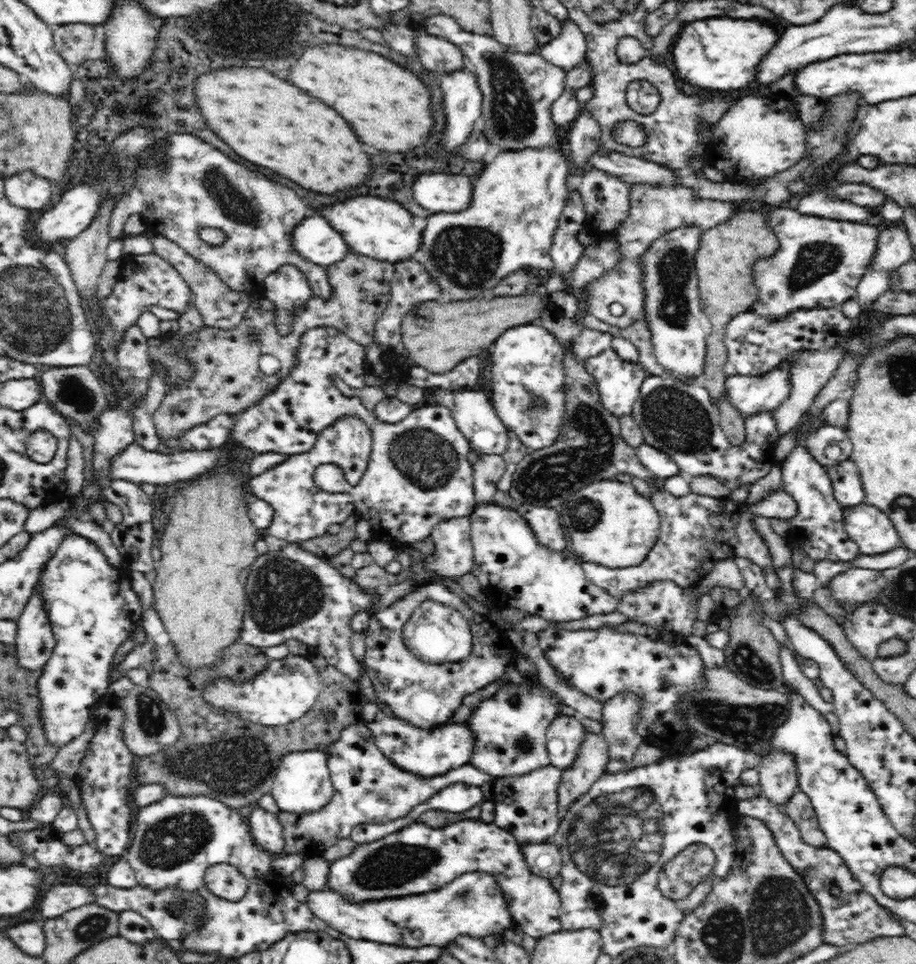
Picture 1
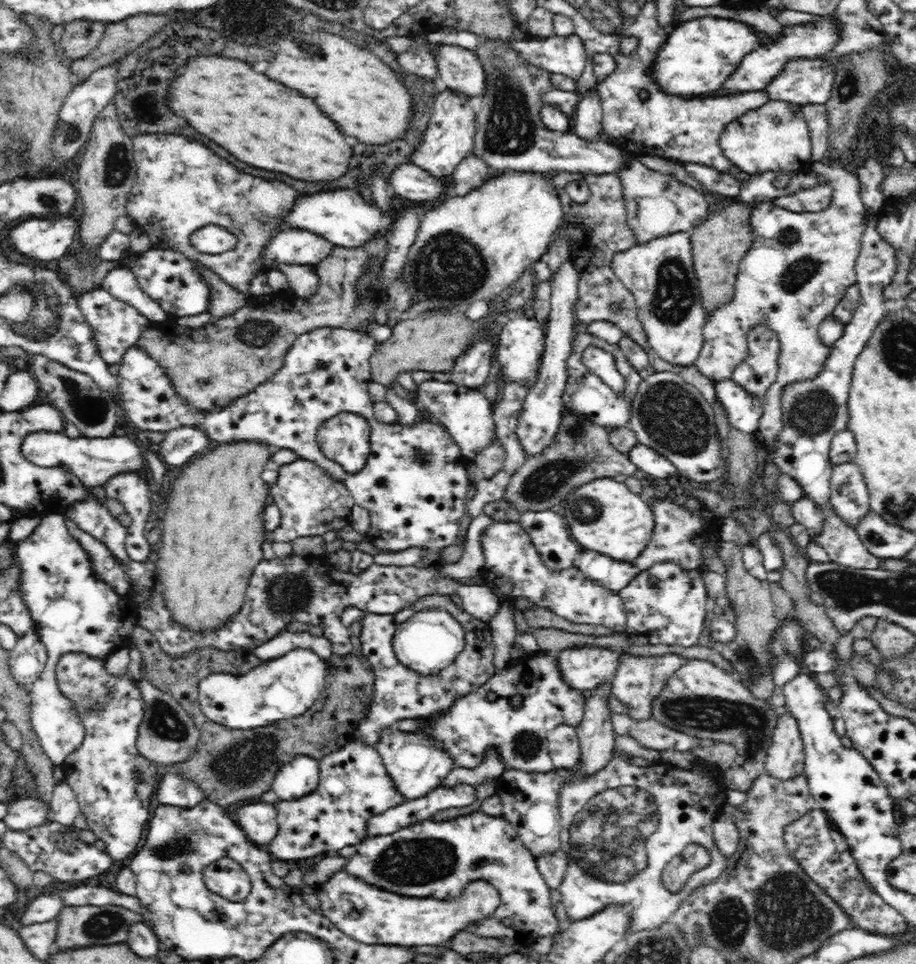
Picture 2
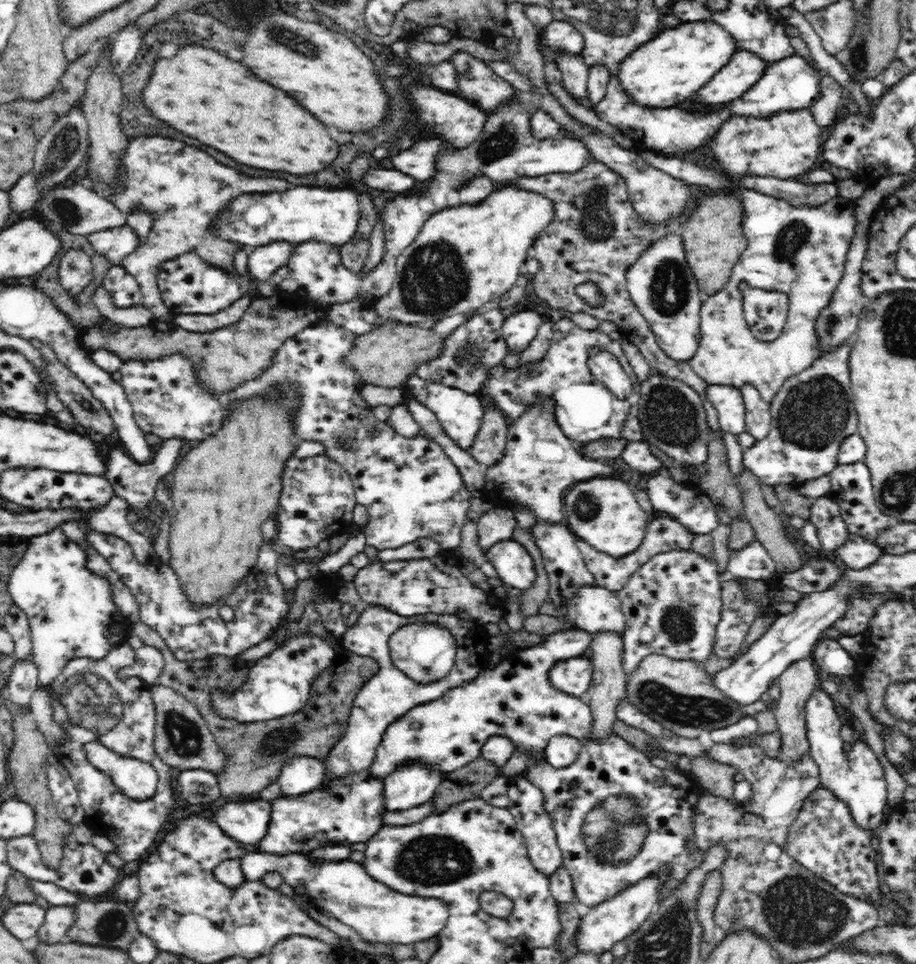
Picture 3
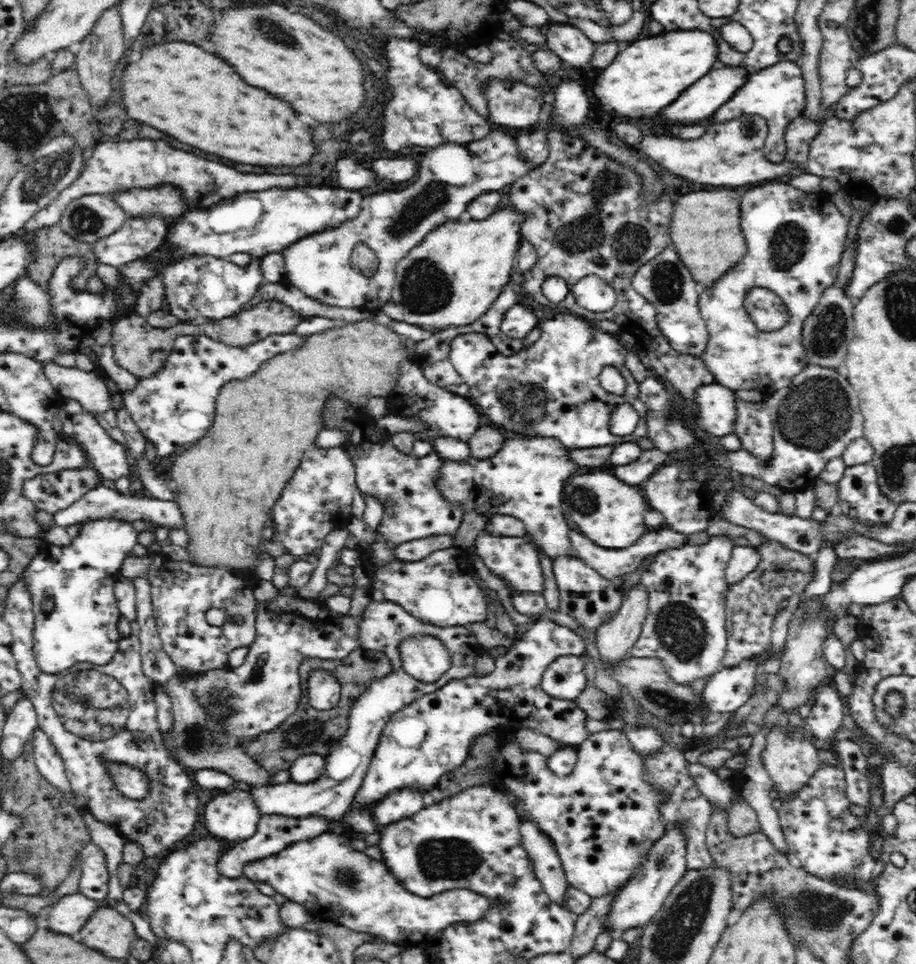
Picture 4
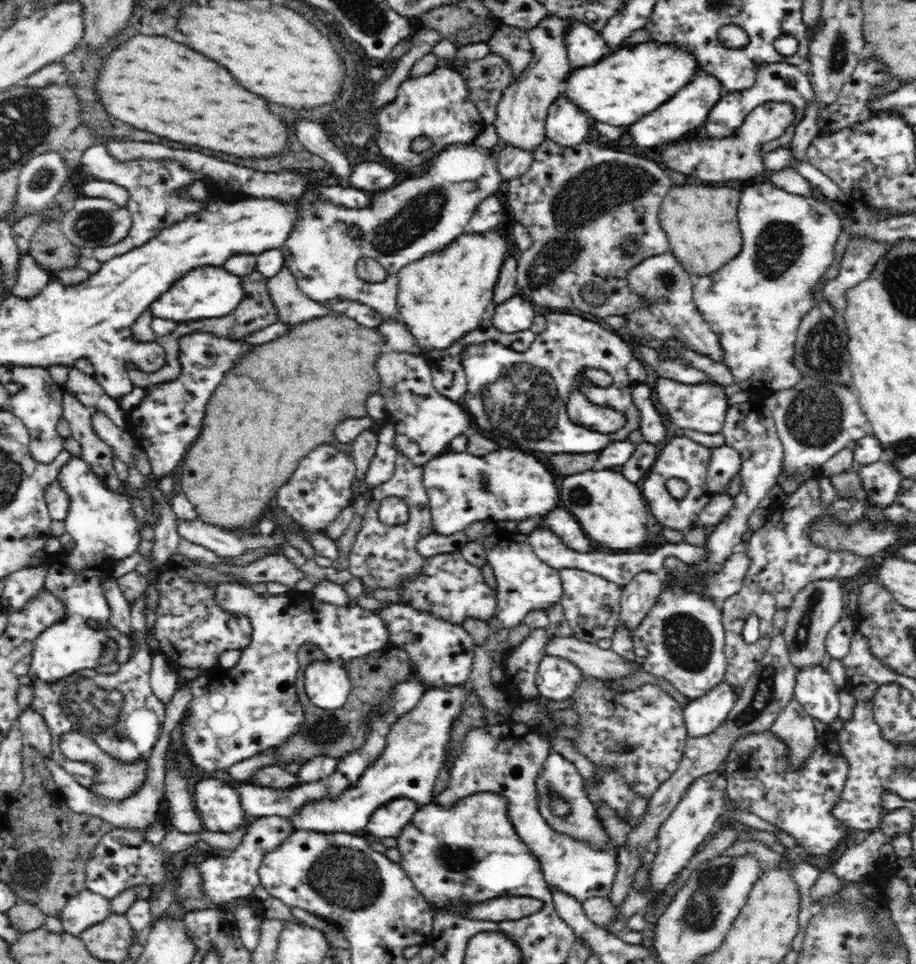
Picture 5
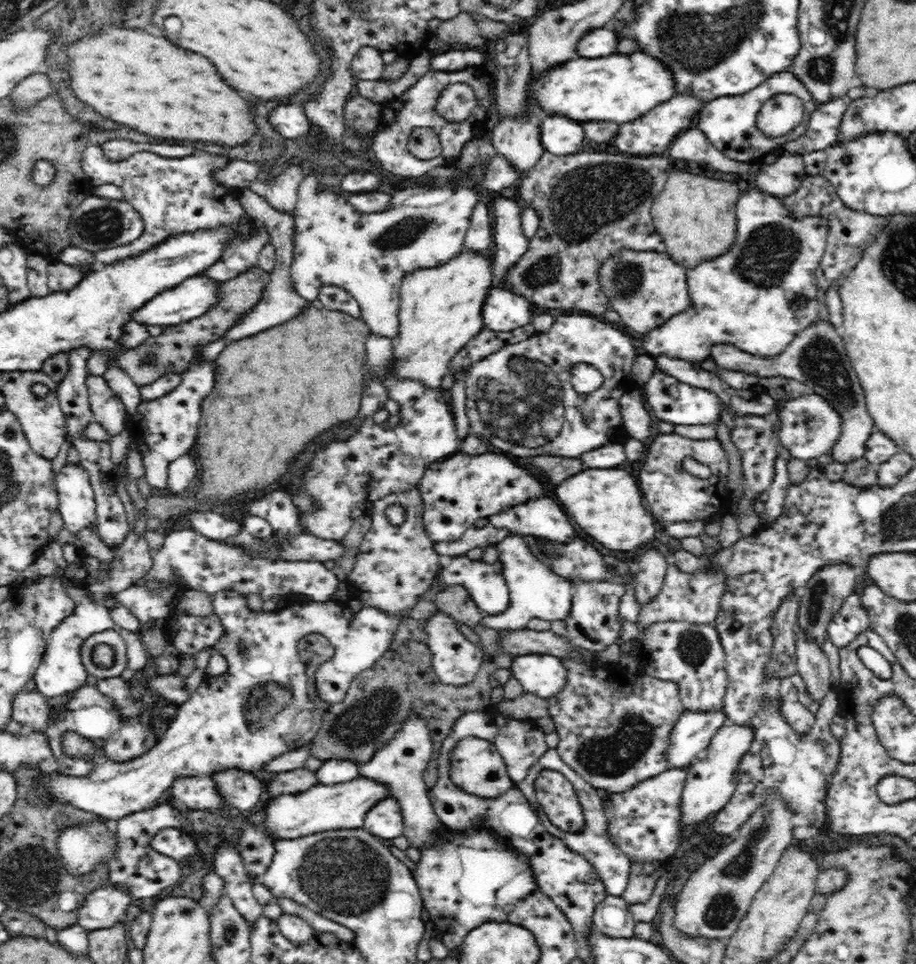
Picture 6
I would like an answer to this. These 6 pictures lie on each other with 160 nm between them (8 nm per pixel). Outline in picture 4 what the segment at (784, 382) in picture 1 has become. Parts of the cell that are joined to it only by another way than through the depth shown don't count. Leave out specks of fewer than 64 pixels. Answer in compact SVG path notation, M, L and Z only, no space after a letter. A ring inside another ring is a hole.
M717 383L700 386L696 390L696 405L700 408L696 426L718 437L732 434L738 399L736 392L726 386Z

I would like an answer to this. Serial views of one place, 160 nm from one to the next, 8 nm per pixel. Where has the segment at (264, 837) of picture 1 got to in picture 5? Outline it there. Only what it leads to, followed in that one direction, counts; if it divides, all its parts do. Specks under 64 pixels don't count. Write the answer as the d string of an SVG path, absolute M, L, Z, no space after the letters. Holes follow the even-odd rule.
M201 780L194 788L196 811L207 831L230 833L246 826L248 815L235 788L220 780Z

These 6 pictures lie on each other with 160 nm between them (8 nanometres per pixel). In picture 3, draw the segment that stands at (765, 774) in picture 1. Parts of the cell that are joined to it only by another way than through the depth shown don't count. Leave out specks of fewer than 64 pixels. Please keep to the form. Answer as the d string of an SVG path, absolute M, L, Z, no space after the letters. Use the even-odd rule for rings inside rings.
M811 656L803 658L791 664L779 677L778 683L781 688L780 698L775 705L775 720L777 731L780 733L780 753L777 758L798 762L809 750L809 742L806 736L804 704L808 700L808 694L818 687L818 670Z

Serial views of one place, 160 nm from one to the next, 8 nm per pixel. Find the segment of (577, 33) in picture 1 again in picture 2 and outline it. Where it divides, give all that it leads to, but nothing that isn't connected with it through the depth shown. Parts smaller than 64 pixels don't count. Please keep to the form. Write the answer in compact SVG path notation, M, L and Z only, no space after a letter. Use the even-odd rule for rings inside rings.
M555 34L545 39L513 38L507 43L518 50L519 55L526 58L530 64L535 64L551 73L571 76L576 81L587 66L585 44L575 34L570 37L560 37Z

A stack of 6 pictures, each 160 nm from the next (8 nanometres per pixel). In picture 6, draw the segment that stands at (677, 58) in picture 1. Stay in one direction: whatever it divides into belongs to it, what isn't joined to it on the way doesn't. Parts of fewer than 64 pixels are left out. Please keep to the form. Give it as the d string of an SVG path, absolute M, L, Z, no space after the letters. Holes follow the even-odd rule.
M634 52L634 54L612 54L604 58L576 58L566 64L556 66L552 70L543 71L542 78L532 77L528 83L528 93L532 100L540 102L548 114L568 116L572 120L588 122L588 120L610 120L616 124L632 122L674 96L674 78L670 78L670 70L662 66L650 54Z

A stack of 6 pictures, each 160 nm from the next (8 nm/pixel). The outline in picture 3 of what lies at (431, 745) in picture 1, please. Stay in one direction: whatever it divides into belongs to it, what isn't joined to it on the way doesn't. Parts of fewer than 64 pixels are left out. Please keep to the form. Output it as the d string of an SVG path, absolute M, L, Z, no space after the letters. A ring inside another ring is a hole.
M419 760L400 764L382 779L386 811L409 810L429 802L436 794L443 774L441 770Z

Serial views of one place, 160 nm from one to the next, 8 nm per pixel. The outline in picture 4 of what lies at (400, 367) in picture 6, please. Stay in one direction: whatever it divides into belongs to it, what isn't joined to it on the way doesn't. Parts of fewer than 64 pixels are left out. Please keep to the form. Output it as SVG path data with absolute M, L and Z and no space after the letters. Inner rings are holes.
M504 205L482 220L467 217L442 224L397 262L390 300L375 312L397 322L438 328L438 332L472 324L510 281L523 239L523 220L512 206Z

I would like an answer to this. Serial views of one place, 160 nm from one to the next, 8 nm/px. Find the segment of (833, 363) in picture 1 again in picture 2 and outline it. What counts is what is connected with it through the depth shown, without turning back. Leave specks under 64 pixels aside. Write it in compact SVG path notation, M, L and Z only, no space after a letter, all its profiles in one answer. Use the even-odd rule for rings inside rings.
M822 161L812 162L810 170L824 178L834 189L830 206L820 213L790 212L788 209L776 206L774 202L757 203L751 209L751 226L755 234L754 244L739 262L740 270L735 282L735 291L729 303L716 308L707 316L703 327L702 352L695 366L713 382L730 379L734 368L743 361L749 360L748 335L749 330L756 326L770 327L780 340L780 358L778 360L777 378L768 388L763 398L763 413L759 420L759 428L763 436L763 445L773 448L779 431L783 429L782 398L784 388L792 383L813 379L830 356L829 346L818 339L818 327L821 322L833 314L836 305L842 300L846 289L857 284L855 266L862 246L862 234L871 217L870 211L864 206L859 195L859 182L856 176L850 174L838 165L829 167Z

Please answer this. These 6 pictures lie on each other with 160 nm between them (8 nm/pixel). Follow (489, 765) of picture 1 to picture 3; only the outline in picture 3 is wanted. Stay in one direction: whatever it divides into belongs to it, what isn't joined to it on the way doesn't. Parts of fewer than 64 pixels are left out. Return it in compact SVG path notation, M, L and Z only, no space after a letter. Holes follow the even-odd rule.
M574 628L565 631L557 631L554 634L544 636L538 644L531 647L526 647L526 650L520 648L520 652L509 652L506 655L504 662L498 663L498 666L492 668L486 668L475 679L469 683L465 683L462 686L454 687L447 690L439 699L434 699L432 702L422 703L420 706L415 706L412 710L409 710L406 714L403 714L396 722L390 723L387 726L385 733L383 734L382 742L378 746L378 750L375 754L374 762L369 766L371 776L378 777L382 780L386 774L390 774L394 768L398 768L400 764L406 764L410 760L419 760L420 762L427 762L430 766L441 770L444 773L452 772L474 762L481 755L481 748L485 745L485 742L490 737L501 736L506 737L512 741L514 745L514 751L518 751L520 755L526 757L526 768L534 766L536 763L540 763L545 760L545 748L548 746L550 740L553 737L560 737L562 734L569 734L571 737L582 739L586 741L588 734L592 732L593 728L593 714L590 713L590 707L585 703L584 698L572 697L571 694L563 693L561 690L555 689L549 681L550 669L558 662L568 658L580 656L586 650L586 646L591 646L592 634L583 631L582 629Z

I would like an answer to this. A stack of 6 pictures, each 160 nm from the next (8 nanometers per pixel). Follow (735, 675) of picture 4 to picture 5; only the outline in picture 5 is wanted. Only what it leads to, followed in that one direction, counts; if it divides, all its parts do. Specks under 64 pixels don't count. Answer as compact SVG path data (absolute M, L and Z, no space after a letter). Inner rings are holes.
M724 680L696 701L685 705L683 717L688 738L706 736L722 726L738 699L739 693Z

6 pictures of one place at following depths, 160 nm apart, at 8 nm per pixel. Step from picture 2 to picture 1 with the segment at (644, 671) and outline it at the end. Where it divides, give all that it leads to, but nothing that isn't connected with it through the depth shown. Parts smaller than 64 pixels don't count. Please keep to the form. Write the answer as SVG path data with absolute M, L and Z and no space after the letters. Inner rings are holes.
M616 695L611 698L608 702L603 704L602 710L600 710L600 720L602 724L602 734L606 742L609 743L609 760L620 760L625 764L628 764L632 760L638 746L643 743L642 737L634 731L634 724L638 720L638 695Z

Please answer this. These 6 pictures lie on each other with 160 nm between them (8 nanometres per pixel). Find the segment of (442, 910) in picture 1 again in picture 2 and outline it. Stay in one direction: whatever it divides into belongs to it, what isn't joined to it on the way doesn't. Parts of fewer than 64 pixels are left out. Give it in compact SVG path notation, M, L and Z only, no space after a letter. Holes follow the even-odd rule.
M346 871L336 872L328 882L322 885L317 891L320 898L319 908L322 915L330 919L336 928L340 929L349 938L363 944L374 945L399 945L404 947L418 946L444 946L453 939L458 931L466 930L470 923L483 921L491 917L495 910L501 906L499 892L487 881L473 881L464 888L464 892L450 901L443 901L438 898L408 898L387 890L380 890L377 886L363 882Z

